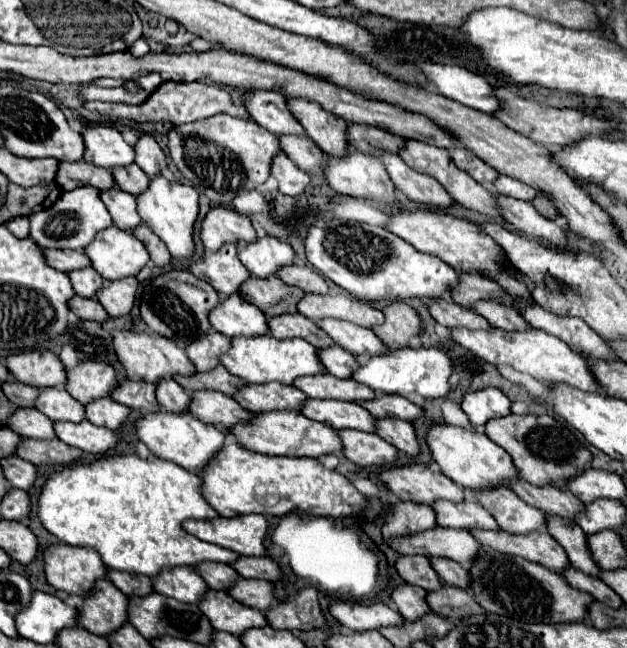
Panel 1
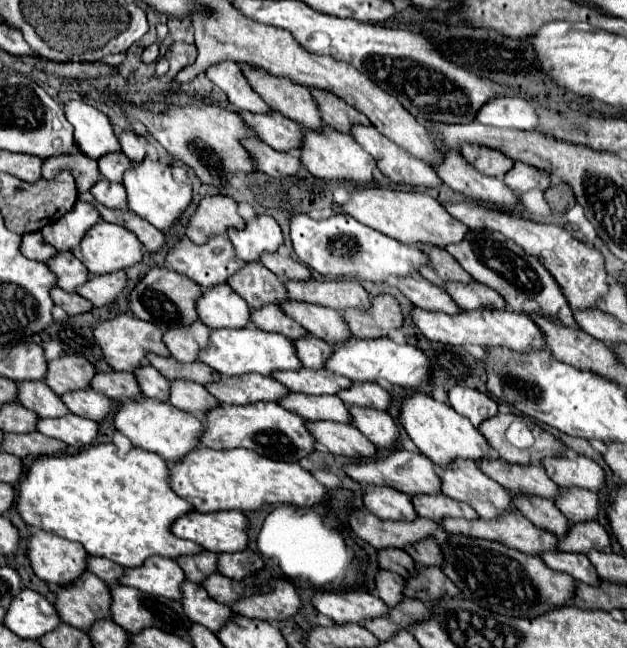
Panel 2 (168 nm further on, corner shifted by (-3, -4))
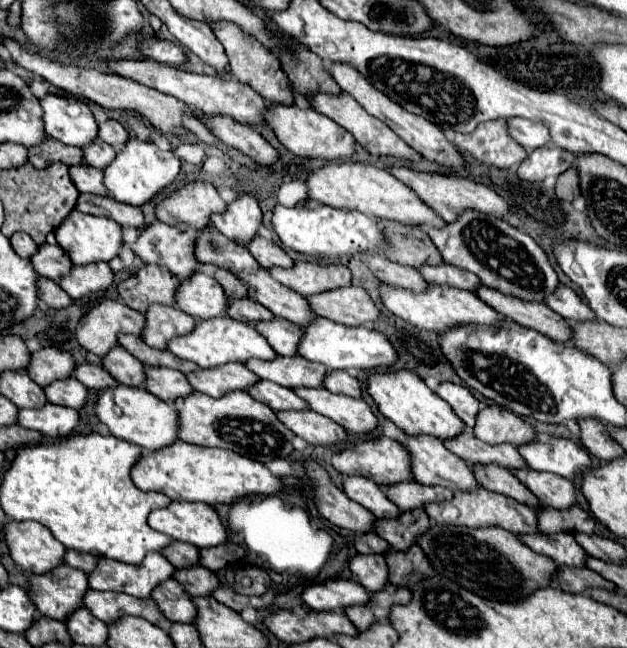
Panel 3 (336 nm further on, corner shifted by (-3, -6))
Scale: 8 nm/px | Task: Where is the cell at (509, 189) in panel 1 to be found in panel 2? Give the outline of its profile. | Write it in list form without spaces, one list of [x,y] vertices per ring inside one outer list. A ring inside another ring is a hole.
[[[515,161],[515,167],[505,175],[505,185],[517,193],[527,193],[531,189],[547,189],[551,185],[551,179],[545,171],[531,167],[527,163],[519,163]]]

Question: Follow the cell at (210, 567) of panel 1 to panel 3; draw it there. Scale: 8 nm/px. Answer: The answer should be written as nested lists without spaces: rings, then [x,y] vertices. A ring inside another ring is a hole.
[[[171,541],[169,547],[165,547],[161,551],[171,565],[175,565],[177,569],[181,567],[191,567],[199,563],[199,549],[193,547],[191,543],[183,543],[183,541]]]

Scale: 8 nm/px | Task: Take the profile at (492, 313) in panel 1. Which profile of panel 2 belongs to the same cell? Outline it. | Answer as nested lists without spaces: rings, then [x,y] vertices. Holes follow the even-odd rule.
[[[447,283],[445,285],[447,293],[453,297],[453,301],[463,309],[463,311],[475,311],[475,309],[507,309],[507,303],[499,293],[493,289],[487,289],[487,285],[481,283],[469,283],[469,285],[459,285],[459,283]]]

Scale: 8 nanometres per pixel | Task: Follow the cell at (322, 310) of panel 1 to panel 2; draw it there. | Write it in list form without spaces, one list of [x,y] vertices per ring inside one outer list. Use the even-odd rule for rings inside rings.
[[[311,279],[311,281],[285,281],[287,293],[293,301],[331,307],[339,313],[345,309],[369,309],[369,293],[355,279]]]

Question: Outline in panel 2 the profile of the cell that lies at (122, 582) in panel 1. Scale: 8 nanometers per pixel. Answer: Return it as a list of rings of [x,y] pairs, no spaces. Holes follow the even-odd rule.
[[[89,557],[87,559],[87,571],[91,571],[93,575],[97,575],[101,581],[105,581],[107,585],[115,585],[119,583],[119,579],[123,577],[123,569],[117,567],[113,561],[107,561],[103,557]]]

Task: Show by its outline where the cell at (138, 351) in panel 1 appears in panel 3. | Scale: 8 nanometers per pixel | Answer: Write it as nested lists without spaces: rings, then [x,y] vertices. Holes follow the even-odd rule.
[[[105,299],[81,317],[75,335],[81,347],[103,357],[117,345],[117,333],[141,335],[143,325],[143,313],[127,307],[121,301]]]

